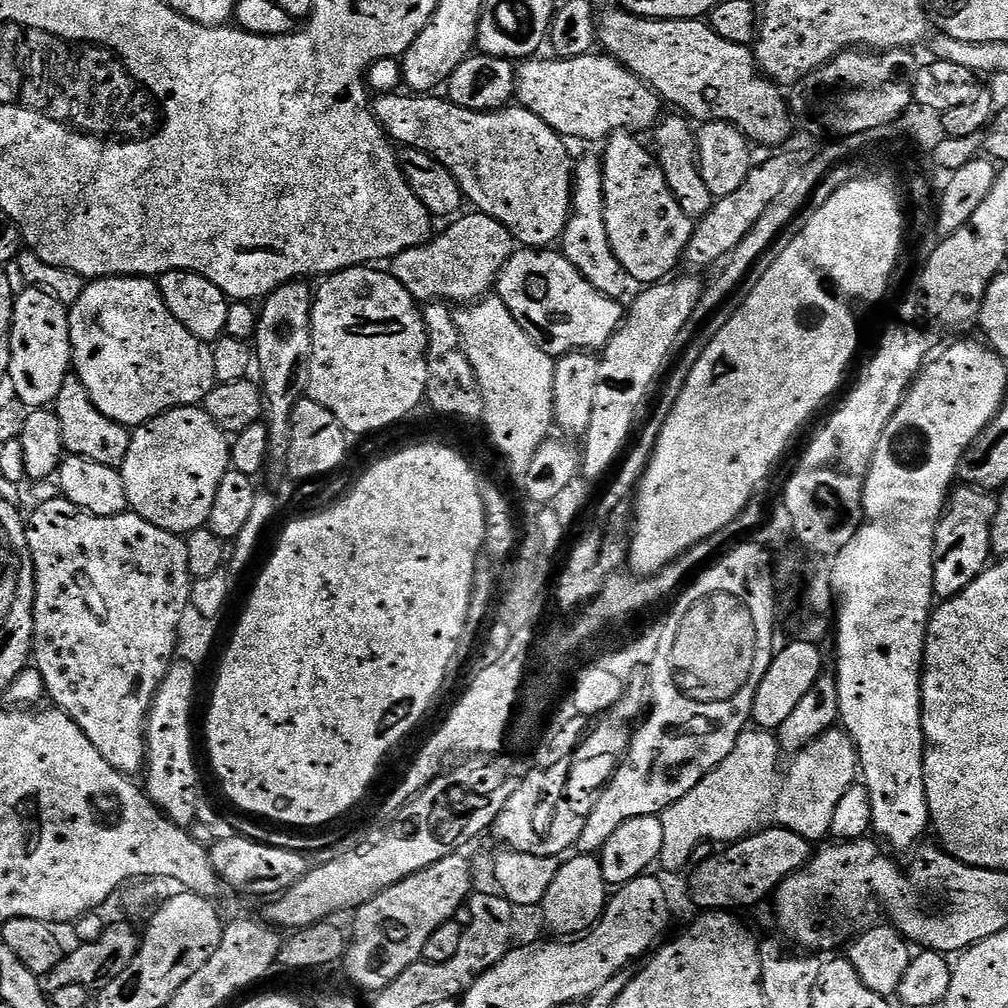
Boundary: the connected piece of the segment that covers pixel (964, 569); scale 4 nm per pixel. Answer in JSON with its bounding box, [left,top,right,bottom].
[934,486,996,601]

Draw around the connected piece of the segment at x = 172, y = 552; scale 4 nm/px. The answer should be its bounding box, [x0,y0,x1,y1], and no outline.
[26,498,194,774]

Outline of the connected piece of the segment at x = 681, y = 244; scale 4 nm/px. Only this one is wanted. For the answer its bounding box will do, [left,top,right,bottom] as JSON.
[602,134,694,286]

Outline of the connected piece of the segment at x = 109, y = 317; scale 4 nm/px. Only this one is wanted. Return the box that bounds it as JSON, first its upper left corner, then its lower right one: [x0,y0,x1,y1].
[68,276,217,430]

